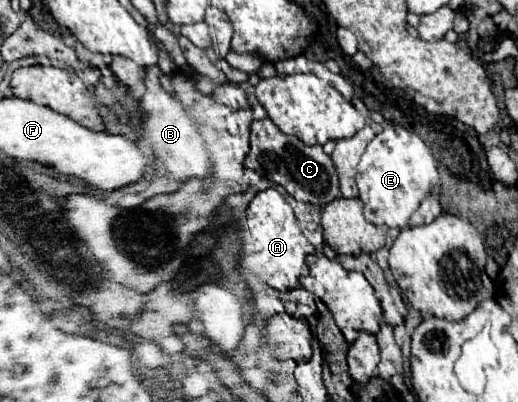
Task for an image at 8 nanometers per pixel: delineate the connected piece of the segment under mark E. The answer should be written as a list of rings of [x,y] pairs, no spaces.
[[[413,121],[413,132],[399,127],[399,125],[385,125],[383,131],[379,135],[373,137],[373,141],[367,145],[359,165],[357,165],[357,187],[359,187],[359,199],[363,201],[363,213],[365,219],[369,219],[371,223],[377,225],[387,225],[393,229],[403,229],[409,221],[409,217],[413,215],[413,211],[419,207],[421,199],[429,195],[431,187],[437,185],[437,165],[435,159],[431,155],[432,149],[429,143],[421,141],[415,133],[415,121]]]

